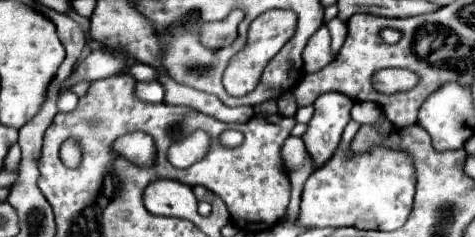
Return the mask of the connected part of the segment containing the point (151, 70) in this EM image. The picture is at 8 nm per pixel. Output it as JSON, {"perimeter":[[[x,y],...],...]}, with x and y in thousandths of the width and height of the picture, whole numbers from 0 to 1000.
{"perimeter":[[[284,266],[267,291],[267,308],[276,308],[288,342],[331,342],[331,291],[326,283],[314,283],[314,274],[301,274],[301,266]]]}

